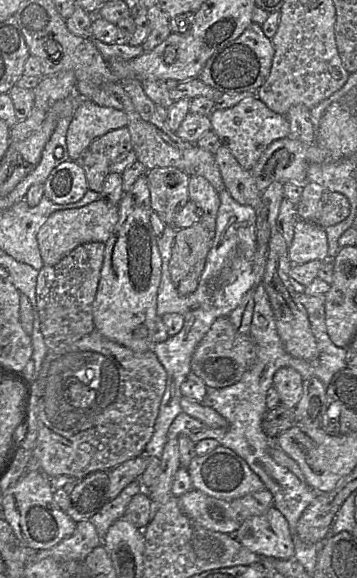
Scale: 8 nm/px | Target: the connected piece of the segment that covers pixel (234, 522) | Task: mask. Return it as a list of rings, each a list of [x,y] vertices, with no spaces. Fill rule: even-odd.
[[[193,489],[178,497],[178,502],[183,512],[205,529],[232,535],[245,520],[265,513],[274,505],[273,495],[267,489],[230,501],[213,498]]]

